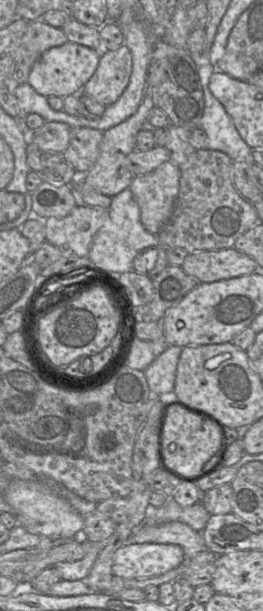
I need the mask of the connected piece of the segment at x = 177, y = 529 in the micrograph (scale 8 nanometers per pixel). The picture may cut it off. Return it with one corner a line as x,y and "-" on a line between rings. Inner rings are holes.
179,521
140,526
128,537
127,543
176,544
183,549
184,561
207,550
202,533

